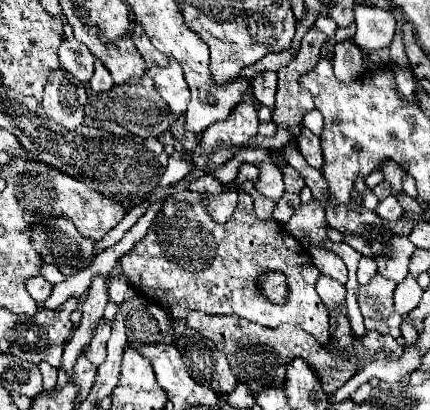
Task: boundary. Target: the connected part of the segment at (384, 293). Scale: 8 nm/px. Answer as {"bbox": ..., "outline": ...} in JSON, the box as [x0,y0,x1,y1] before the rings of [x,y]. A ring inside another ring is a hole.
{"bbox":[357,274,395,318],"outline":[[[375,274],[365,286],[357,286],[357,302],[363,318],[389,318],[393,312],[393,290],[395,282],[381,278],[381,274]]]}

